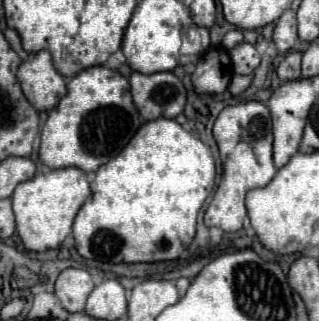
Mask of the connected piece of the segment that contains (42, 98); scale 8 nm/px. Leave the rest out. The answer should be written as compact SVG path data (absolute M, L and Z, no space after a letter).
M41 50L21 62L17 70L25 98L33 104L35 110L51 110L57 106L57 100L65 96L67 86L65 78L55 70L51 54Z

